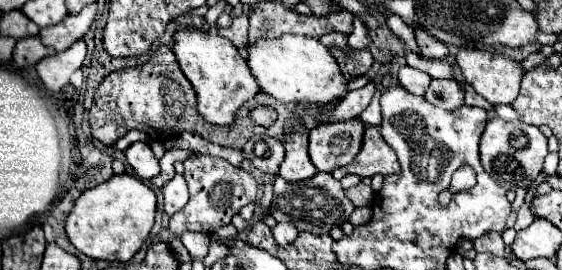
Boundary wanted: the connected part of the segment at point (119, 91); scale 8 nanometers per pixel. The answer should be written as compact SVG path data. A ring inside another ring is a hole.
M161 45L145 65L133 67L133 69L121 69L103 79L103 83L95 91L95 101L89 113L91 115L89 125L91 125L91 135L99 139L103 145L113 145L119 137L123 137L131 129L145 131L151 139L153 139L153 131L157 131L159 137L165 137L165 139L171 139L183 131L191 131L191 133L201 135L203 139L209 139L211 143L233 147L233 149L243 149L247 139L253 137L255 133L265 133L265 135L283 140L285 123L291 117L297 104L282 103L266 93L257 93L251 99L251 103L253 107L266 105L275 109L278 116L273 125L263 127L253 123L249 119L249 111L253 107L239 109L239 117L231 127L215 127L211 123L205 123L199 117L199 113L195 113L195 93L187 77L181 73L173 51Z

